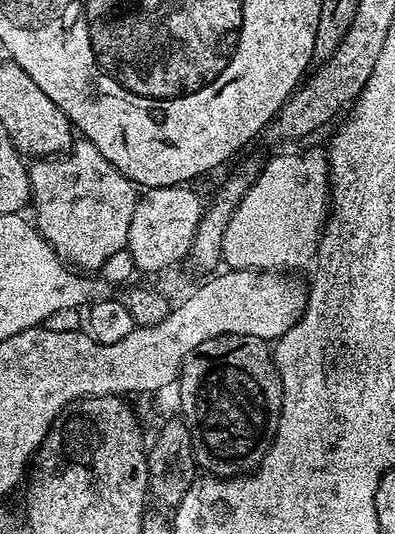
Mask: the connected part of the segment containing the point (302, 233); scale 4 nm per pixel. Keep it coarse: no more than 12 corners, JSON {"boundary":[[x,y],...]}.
{"boundary":[[274,157],[224,231],[227,270],[315,260],[328,161]]}

